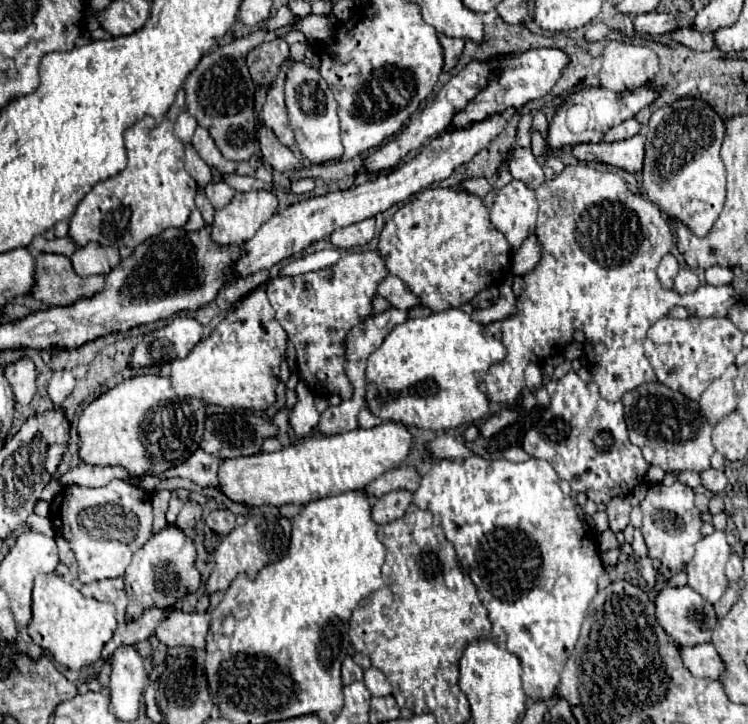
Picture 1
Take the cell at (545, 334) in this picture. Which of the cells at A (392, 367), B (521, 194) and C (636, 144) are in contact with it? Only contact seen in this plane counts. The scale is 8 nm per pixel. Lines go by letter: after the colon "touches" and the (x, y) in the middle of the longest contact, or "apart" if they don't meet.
A: touches (491, 363)
B: touches (537, 210)
C: touches (610, 165)

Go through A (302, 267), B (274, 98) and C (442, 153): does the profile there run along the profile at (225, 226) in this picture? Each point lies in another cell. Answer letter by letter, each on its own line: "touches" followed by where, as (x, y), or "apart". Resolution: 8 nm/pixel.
A: apart
B: apart
C: touches (259, 227)

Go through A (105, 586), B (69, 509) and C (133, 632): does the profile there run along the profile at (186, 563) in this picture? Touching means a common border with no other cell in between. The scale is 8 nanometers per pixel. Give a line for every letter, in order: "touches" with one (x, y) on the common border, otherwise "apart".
A: touches (126, 597)
B: touches (134, 553)
C: touches (147, 609)

